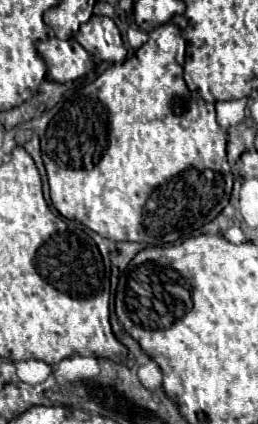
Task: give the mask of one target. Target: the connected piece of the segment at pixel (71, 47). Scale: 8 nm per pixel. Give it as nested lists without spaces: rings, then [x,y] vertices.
[[[50,37],[46,41],[40,41],[36,47],[48,65],[50,77],[56,83],[74,81],[94,67],[90,54],[74,37],[68,40]]]

